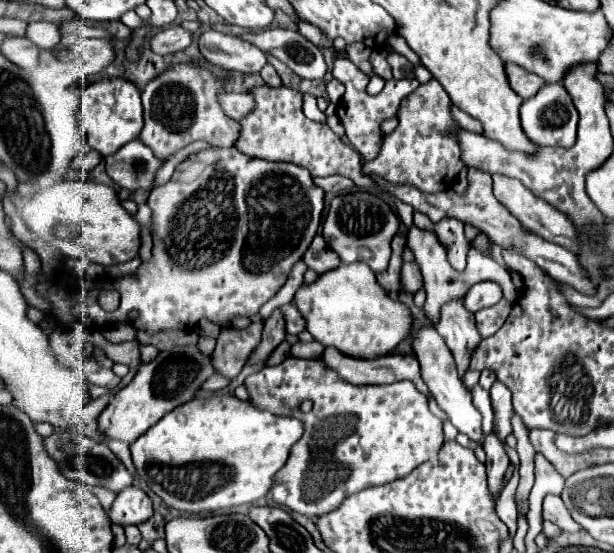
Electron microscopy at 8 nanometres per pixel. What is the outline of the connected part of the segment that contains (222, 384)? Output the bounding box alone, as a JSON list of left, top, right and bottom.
[201,374,230,392]

